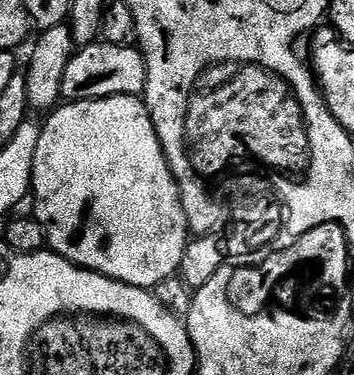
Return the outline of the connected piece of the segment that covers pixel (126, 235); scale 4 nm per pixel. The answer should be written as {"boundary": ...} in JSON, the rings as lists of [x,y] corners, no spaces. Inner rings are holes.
{"boundary":[[[125,94],[111,98],[91,98],[88,102],[66,102],[59,105],[47,118],[50,119],[41,123],[40,144],[36,144],[34,181],[32,183],[35,200],[34,218],[40,224],[40,228],[44,228],[47,247],[55,254],[67,258],[72,264],[81,266],[83,270],[95,270],[97,274],[103,274],[129,286],[153,288],[159,286],[166,278],[175,277],[181,271],[186,243],[191,241],[192,235],[188,220],[184,216],[184,204],[180,200],[178,182],[168,168],[168,160],[164,156],[162,145],[156,136],[156,128],[152,124],[152,116],[148,112],[145,101],[133,94]]]}

